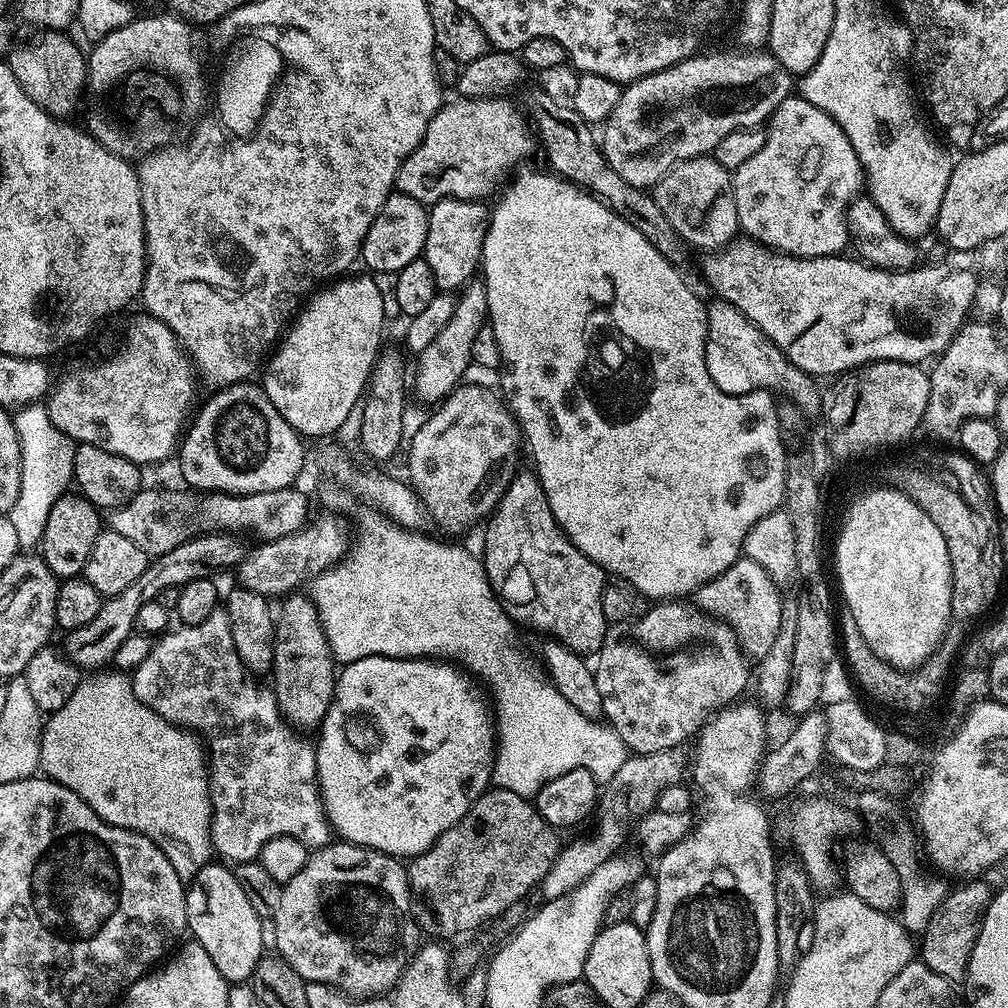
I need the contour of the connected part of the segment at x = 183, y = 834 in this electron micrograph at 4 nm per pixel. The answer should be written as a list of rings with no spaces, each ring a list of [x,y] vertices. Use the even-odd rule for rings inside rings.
[[[113,675],[102,676],[98,680],[85,679],[78,686],[78,690],[74,690],[74,694],[70,694],[70,702],[66,702],[66,706],[62,706],[62,710],[53,712],[47,717],[40,734],[40,768],[47,779],[57,780],[62,786],[66,786],[66,790],[74,790],[74,794],[78,794],[78,798],[82,798],[82,802],[89,804],[106,823],[119,828],[129,828],[131,832],[137,832],[150,838],[150,842],[154,842],[158,846],[158,850],[162,850],[162,854],[166,854],[166,858],[170,858],[170,866],[174,866],[178,878],[185,882],[191,881],[197,870],[209,863],[214,856],[212,803],[208,793],[208,766],[205,749],[193,733],[166,722],[166,718],[154,714],[154,710],[150,710],[146,705],[137,704],[136,696],[132,692],[131,679],[127,675]]]

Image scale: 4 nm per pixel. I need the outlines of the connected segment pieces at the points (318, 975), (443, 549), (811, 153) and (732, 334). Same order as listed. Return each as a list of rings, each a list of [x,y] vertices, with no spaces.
[[[330,842],[313,851],[306,867],[284,884],[282,903],[274,917],[275,951],[298,970],[305,982],[333,984],[341,992],[357,998],[391,993],[422,940],[412,921],[414,893],[409,887],[408,868],[399,859],[373,848],[336,843]]]
[[[368,514],[362,528],[364,537],[361,538],[357,548],[355,545],[343,562],[337,564],[329,572],[324,572],[317,580],[313,580],[310,585],[310,595],[316,603],[316,607],[320,610],[320,620],[324,624],[324,633],[332,647],[332,655],[336,657],[337,661],[361,660],[367,656],[443,658],[449,662],[459,662],[469,673],[475,674],[477,677],[485,676],[492,683],[492,690],[496,694],[498,704],[498,706],[495,704],[494,708],[495,717],[498,719],[498,749],[496,751],[496,765],[492,767],[492,784],[497,788],[505,788],[525,798],[534,798],[538,794],[538,790],[542,790],[542,786],[546,786],[546,782],[550,782],[570,770],[590,770],[590,774],[598,782],[612,780],[618,770],[622,769],[622,764],[626,763],[630,757],[628,748],[611,726],[599,719],[574,710],[574,706],[570,706],[570,702],[566,702],[566,698],[562,698],[562,694],[558,694],[558,690],[552,683],[545,679],[539,671],[537,671],[538,673],[532,672],[531,666],[520,657],[519,650],[508,641],[508,631],[514,628],[514,621],[504,611],[500,603],[500,597],[496,595],[496,591],[490,586],[483,559],[477,553],[475,556],[474,553],[467,552],[466,549],[459,548],[456,544],[443,544],[440,540],[430,540],[427,537],[428,535],[421,532],[410,532],[406,528],[401,528],[399,524],[393,524],[391,520],[379,514]]]
[[[793,94],[786,97],[777,106],[775,112],[772,113],[770,119],[767,121],[766,131],[768,137],[766,138],[766,142],[762,142],[762,150],[758,150],[758,154],[754,154],[746,162],[742,162],[742,166],[738,166],[732,172],[732,189],[734,190],[736,209],[738,210],[740,232],[745,237],[751,238],[755,243],[764,245],[765,248],[776,254],[810,260],[815,256],[835,256],[843,253],[847,249],[844,247],[849,247],[850,244],[850,233],[846,219],[848,207],[851,206],[853,200],[861,195],[860,187],[864,188],[866,184],[864,169],[860,167],[860,159],[850,142],[850,138],[846,138],[846,134],[840,129],[838,122],[834,122],[834,118],[830,118],[830,114],[818,110],[818,106],[814,106],[800,94]]]
[[[717,298],[707,305],[707,309],[708,345],[704,351],[704,361],[718,390],[722,390],[727,396],[775,390],[798,405],[808,406],[816,396],[816,388],[812,385],[815,384],[813,377],[798,370],[798,366],[787,360],[776,344],[769,342],[762,330],[750,323],[734,305]]]

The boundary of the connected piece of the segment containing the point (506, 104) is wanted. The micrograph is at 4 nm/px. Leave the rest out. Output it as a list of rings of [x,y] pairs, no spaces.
[[[456,98],[453,104],[445,103],[435,114],[426,130],[424,140],[400,164],[396,175],[395,191],[414,198],[419,204],[431,206],[440,200],[480,200],[491,190],[500,172],[518,163],[528,151],[534,148],[529,125],[508,98],[495,100],[465,100]]]

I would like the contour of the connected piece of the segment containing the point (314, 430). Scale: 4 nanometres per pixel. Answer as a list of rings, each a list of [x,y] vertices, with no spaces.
[[[363,275],[337,279],[309,295],[290,327],[283,333],[278,347],[271,353],[273,356],[268,369],[267,364],[263,369],[262,387],[265,394],[278,414],[282,414],[288,425],[301,437],[328,436],[336,431],[339,433],[350,410],[358,407],[369,387],[372,370],[382,352],[380,339],[384,336],[384,296],[379,286],[372,281],[375,279],[371,275]]]

